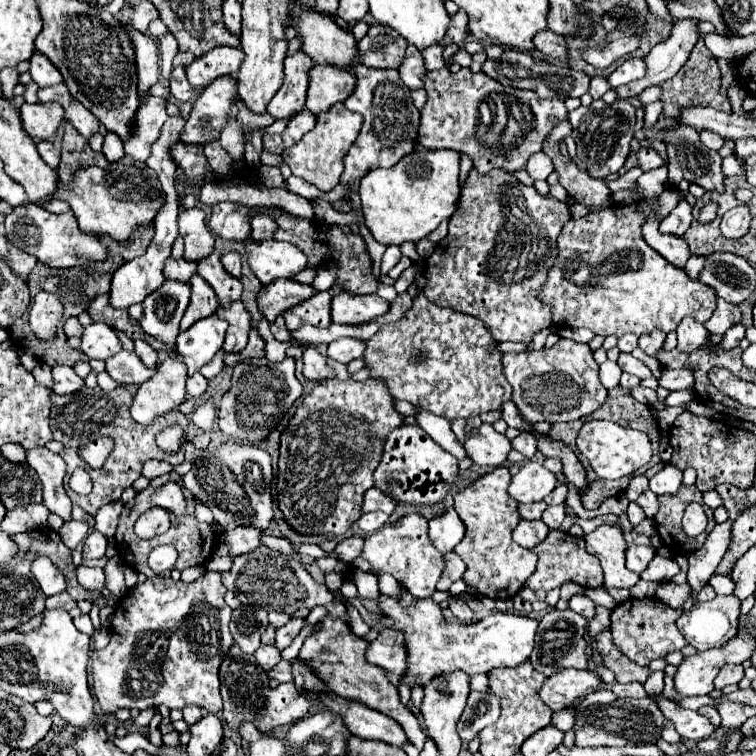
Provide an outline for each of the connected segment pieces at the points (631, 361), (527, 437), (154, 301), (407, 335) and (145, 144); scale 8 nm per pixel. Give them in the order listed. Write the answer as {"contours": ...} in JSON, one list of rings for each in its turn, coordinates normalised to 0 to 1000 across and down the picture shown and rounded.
{"contours":[[[[820,467],[817,483],[820,483],[823,491],[828,491],[828,493],[833,493],[833,496],[841,496],[844,501],[857,501],[857,499],[862,499],[862,491],[860,491],[847,475],[839,475],[833,467]]],[[[690,570],[683,581],[677,581],[677,591],[680,591],[683,597],[688,597],[693,604],[704,607],[704,604],[712,599],[712,581],[706,578],[706,573]]],[[[220,372],[212,382],[190,396],[190,417],[185,422],[188,435],[217,454],[230,454],[238,422],[251,401],[251,374]]],[[[556,388],[526,427],[513,427],[487,451],[481,478],[492,488],[492,499],[513,507],[521,528],[534,528],[579,552],[619,554],[661,541],[677,528],[677,512],[664,493],[664,467],[656,456],[659,451],[638,433],[638,425],[585,409]]],[[[196,131],[185,139],[177,157],[177,179],[164,187],[167,205],[180,213],[193,213],[198,208],[198,194],[209,184],[212,171],[220,160],[220,131]]]]}

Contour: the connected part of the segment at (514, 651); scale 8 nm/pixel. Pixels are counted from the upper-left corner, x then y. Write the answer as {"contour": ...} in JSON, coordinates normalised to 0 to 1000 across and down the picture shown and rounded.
{"contour":[[[503,790],[503,803],[511,811],[508,824],[500,824],[495,832],[521,829],[537,837],[537,858],[540,858],[540,888],[537,903],[545,909],[556,903],[558,909],[574,896],[585,890],[595,890],[603,885],[616,888],[622,896],[630,890],[646,890],[656,882],[683,882],[696,874],[706,858],[706,840],[712,832],[712,821],[696,813],[683,811],[661,811],[653,808],[646,816],[614,827],[614,824],[590,824],[585,816],[585,806],[571,792],[556,792],[548,803],[529,803],[526,790]]]}

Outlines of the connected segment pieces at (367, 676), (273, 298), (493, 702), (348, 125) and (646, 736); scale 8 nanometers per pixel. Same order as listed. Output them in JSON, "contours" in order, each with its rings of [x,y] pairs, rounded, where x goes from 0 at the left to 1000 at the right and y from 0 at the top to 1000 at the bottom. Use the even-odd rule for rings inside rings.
{"contours":[[[[434,813],[421,824],[418,837],[405,843],[394,869],[399,869],[405,877],[410,877],[444,919],[463,925],[463,927],[474,927],[479,933],[487,933],[487,935],[524,951],[532,959],[532,964],[537,967],[542,983],[550,985],[553,993],[558,993],[563,970],[561,970],[553,948],[545,943],[545,938],[540,933],[534,933],[529,927],[526,911],[524,911],[524,906],[516,903],[516,898],[511,896],[511,888],[505,888],[505,882],[495,882],[492,877],[484,877],[484,856],[487,853],[489,851],[484,845],[471,843],[455,821],[439,819]]],[[[368,369],[341,388],[341,403],[349,419],[360,427],[368,417],[376,417],[378,409],[392,406],[392,401],[399,401],[410,396],[410,390],[421,388],[413,377],[399,377],[384,369]]],[[[624,914],[616,930],[614,943],[606,951],[606,972],[611,980],[624,980],[627,975],[632,975],[632,970],[656,956],[661,946],[661,930],[659,930],[659,919],[653,917],[632,917]]],[[[444,136],[437,147],[421,149],[418,168],[413,173],[407,173],[397,189],[378,197],[373,202],[373,208],[389,231],[402,234],[407,242],[415,242],[426,253],[437,253],[447,245],[444,239],[452,226],[452,208],[466,194],[476,168],[479,168],[479,152],[460,147],[452,136]]],[[[862,922],[852,925],[815,925],[804,933],[783,933],[765,943],[759,970],[765,988],[825,988],[825,985],[857,985],[873,978],[878,962],[878,946]]]]}

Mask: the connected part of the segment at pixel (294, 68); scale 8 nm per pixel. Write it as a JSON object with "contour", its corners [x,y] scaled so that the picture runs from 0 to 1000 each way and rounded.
{"contour":[[[399,65],[376,78],[376,110],[354,136],[354,149],[362,157],[376,157],[402,144],[410,89],[415,89],[415,81]]]}

